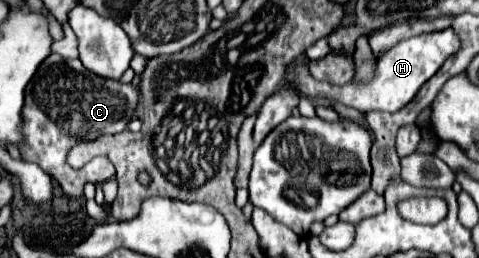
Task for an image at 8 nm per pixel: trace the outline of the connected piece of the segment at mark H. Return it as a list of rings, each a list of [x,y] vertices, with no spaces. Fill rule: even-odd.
[[[447,28],[447,30],[441,30],[441,32],[421,34],[421,36],[401,40],[399,44],[395,44],[387,54],[383,54],[383,58],[377,60],[375,78],[371,82],[365,82],[365,84],[349,82],[345,86],[321,84],[319,80],[313,80],[307,66],[295,66],[295,68],[289,68],[287,76],[281,80],[279,86],[293,84],[293,86],[297,86],[301,90],[301,96],[339,100],[345,106],[351,106],[351,108],[355,108],[355,110],[359,110],[363,114],[373,112],[373,110],[397,112],[397,108],[403,108],[405,104],[409,104],[409,100],[413,100],[413,96],[419,92],[421,84],[425,84],[441,68],[441,64],[449,56],[453,56],[453,52],[457,52],[459,48],[461,48],[461,44],[457,40],[457,34],[451,28]]]

